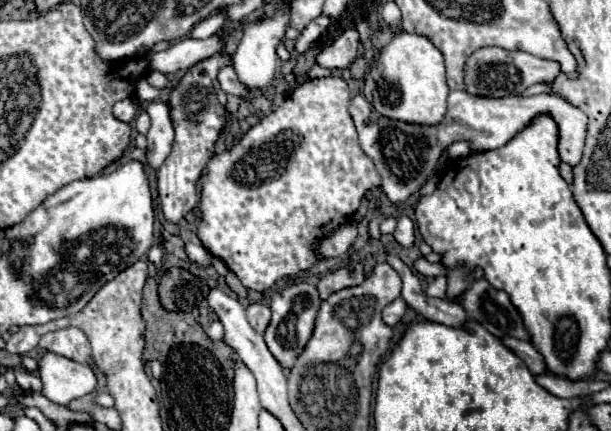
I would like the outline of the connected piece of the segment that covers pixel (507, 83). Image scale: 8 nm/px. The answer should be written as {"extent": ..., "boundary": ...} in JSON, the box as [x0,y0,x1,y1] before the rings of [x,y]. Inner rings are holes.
{"extent":[464,47,560,97],"boundary":[[[482,47],[474,51],[464,65],[464,91],[478,97],[510,97],[520,95],[526,87],[542,81],[552,81],[560,73],[558,63],[534,57],[524,51],[506,51],[500,47]]]}

